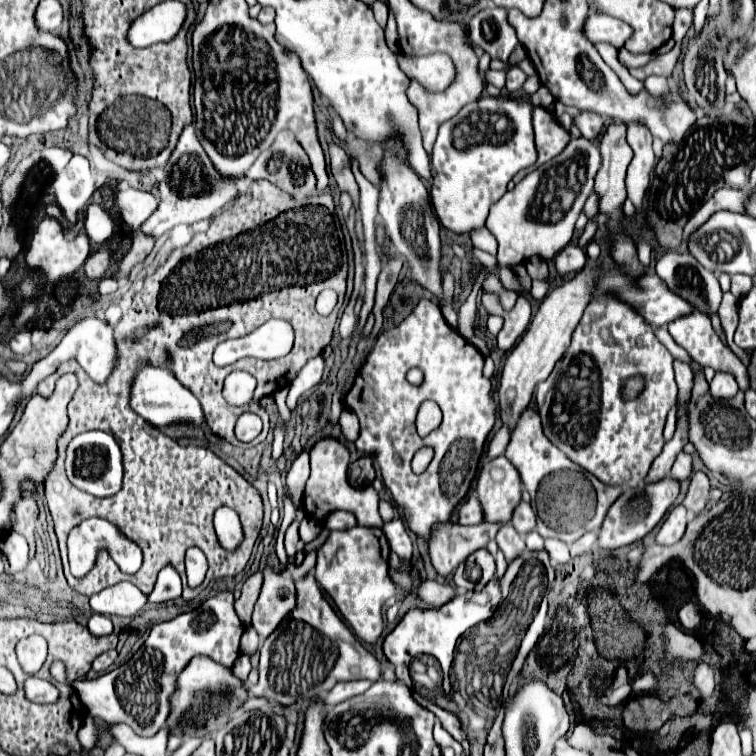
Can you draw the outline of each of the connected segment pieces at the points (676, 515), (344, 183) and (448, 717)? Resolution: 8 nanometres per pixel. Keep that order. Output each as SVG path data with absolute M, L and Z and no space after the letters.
M680 504L680 506L674 506L670 510L670 514L666 516L664 524L660 526L660 532L656 536L656 542L658 544L674 544L678 542L682 536L684 536L684 530L686 530L686 522L688 522L688 512L686 508Z
M330 144L330 170L332 170L332 174L338 182L338 188L350 192L350 196L354 200L354 206L358 208L358 184L354 180L352 170L350 170L350 158L336 144Z
M426 706L428 710L432 710L436 716L438 716L438 720L442 722L442 726L458 740L458 742L464 742L464 732L462 732L462 726L460 726L460 720L452 714L452 712L446 712L444 708L440 708L440 706Z

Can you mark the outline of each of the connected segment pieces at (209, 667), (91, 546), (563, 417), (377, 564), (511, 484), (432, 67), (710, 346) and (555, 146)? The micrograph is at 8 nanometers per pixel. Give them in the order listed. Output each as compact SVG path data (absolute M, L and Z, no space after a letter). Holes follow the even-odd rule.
M196 656L176 680L176 690L170 696L170 716L164 726L170 730L170 734L180 738L204 738L206 734L214 734L228 724L230 718L242 710L242 704L248 700L248 696L246 682L236 678L232 668L222 668L222 664L210 660L208 656Z
M88 518L88 520L80 522L76 528L72 528L72 532L68 536L68 560L70 560L72 574L76 578L86 576L86 572L90 572L90 568L96 564L98 552L102 552L102 550L106 550L112 556L112 560L124 574L134 574L142 566L142 550L132 540L128 540L114 524L110 526L110 522L106 522L102 518Z
M614 292L600 294L584 310L584 316L572 334L572 344L566 354L558 360L552 374L536 386L536 404L548 440L560 448L574 464L588 470L604 484L636 488L646 478L650 464L664 446L664 420L668 408L676 404L678 392L672 362L672 354L664 344L660 344L652 326L636 308L632 308L628 302L622 302L622 298ZM636 374L644 376L644 390L634 400L622 400L624 382Z
M354 526L350 530L330 532L328 540L318 550L316 580L332 596L340 614L346 618L350 628L360 640L376 642L384 630L382 604L400 594L388 574L390 546L382 530Z
M498 456L484 464L476 492L486 522L510 522L514 508L522 502L522 480L518 478L518 470L504 456Z
M398 54L398 62L408 78L418 80L430 92L444 90L454 80L454 66L446 54L420 56L412 60Z
M692 312L692 314L684 316L682 320L670 322L668 328L670 328L670 336L674 338L674 342L678 346L682 346L698 366L702 366L702 368L710 366L716 372L734 372L734 378L738 380L738 386L742 390L748 388L748 372L746 372L746 366L740 362L740 358L728 346L722 344L722 340L718 338L718 334L714 332L714 328L710 324L708 314L704 314L704 312Z
M534 108L532 114L534 134L536 134L536 148L538 148L538 162L536 166L542 166L544 162L558 156L566 144L570 142L570 134L558 124L554 114L546 108Z

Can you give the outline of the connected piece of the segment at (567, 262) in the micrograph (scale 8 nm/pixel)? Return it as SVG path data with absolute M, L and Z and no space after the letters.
M568 244L562 252L558 252L558 256L554 258L554 266L556 266L556 272L558 274L570 274L570 272L578 272L584 268L588 256L586 252L580 248L580 246L574 246L574 244Z

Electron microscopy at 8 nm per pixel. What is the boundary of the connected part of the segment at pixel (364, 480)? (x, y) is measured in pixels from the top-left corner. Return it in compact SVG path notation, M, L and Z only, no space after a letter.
M362 456L356 462L352 462L350 470L348 470L348 478L350 478L350 484L358 486L358 488L372 484L372 480L374 480L372 458L370 456Z

